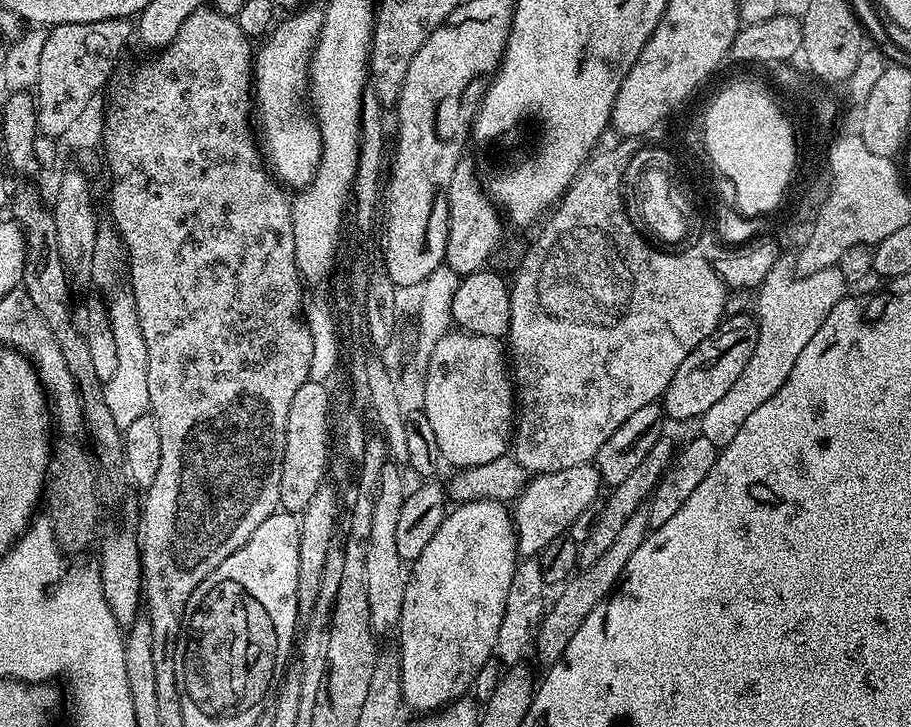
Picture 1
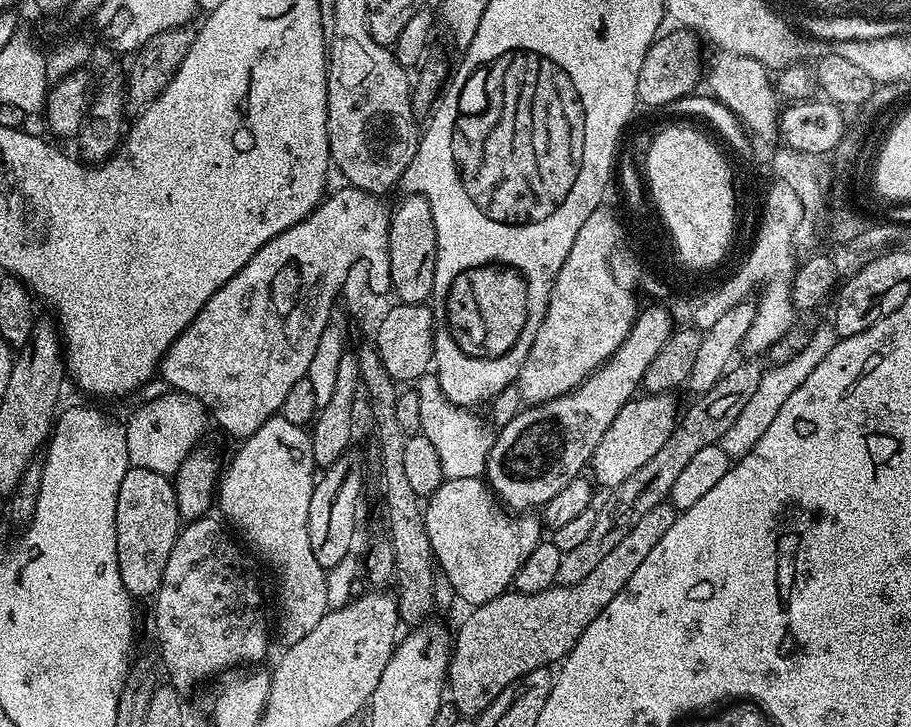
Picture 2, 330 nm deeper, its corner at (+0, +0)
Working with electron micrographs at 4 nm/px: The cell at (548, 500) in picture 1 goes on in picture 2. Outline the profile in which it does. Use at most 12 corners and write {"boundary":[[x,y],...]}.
{"boundary":[[481,477],[445,479],[423,505],[456,600],[509,591],[542,543]]}

